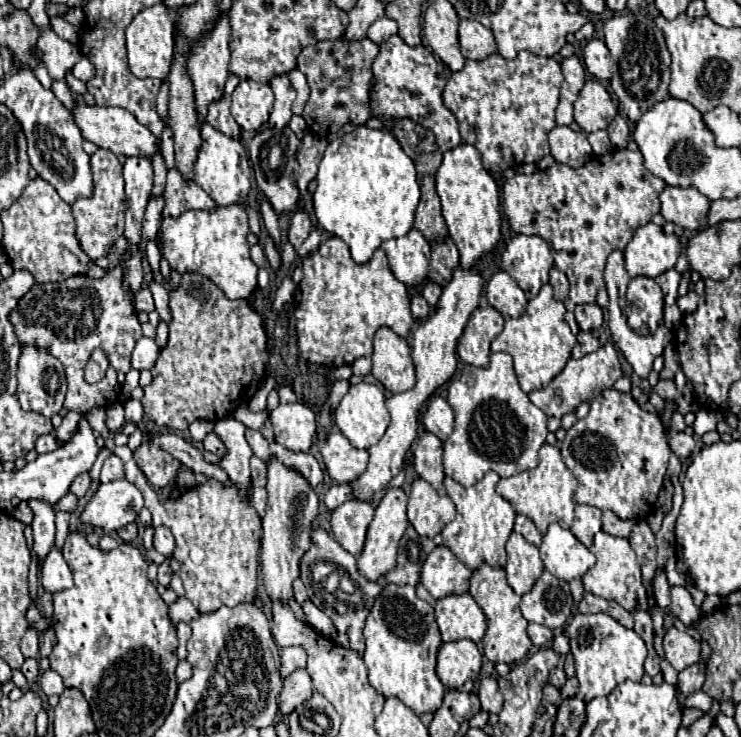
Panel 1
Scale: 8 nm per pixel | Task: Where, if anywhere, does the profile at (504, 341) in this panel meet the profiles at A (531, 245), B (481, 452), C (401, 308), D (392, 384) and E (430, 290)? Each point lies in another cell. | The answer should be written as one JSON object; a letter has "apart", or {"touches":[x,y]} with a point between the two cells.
{"A":{"touches":[540,289]},"B":{"touches":[514,369]},"C":"apart","D":"apart","E":"apart"}

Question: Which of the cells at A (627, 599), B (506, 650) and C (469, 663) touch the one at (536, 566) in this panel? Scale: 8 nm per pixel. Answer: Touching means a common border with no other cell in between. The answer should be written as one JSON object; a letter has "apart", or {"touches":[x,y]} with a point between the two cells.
{"A":"apart","B":{"touches":[509,584]},"C":"apart"}

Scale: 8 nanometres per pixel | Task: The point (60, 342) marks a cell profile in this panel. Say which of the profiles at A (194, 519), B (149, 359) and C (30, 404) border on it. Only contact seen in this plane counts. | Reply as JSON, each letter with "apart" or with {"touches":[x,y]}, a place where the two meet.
{"A":{"touches":[95,406]},"B":{"touches":[132,351]},"C":{"touches":[58,360]}}

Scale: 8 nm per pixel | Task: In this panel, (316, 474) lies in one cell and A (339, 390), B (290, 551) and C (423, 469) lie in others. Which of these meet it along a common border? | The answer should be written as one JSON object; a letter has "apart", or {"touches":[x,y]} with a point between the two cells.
{"A":"apart","B":{"touches":[294,470]},"C":"apart"}

